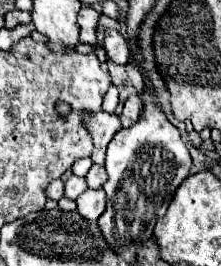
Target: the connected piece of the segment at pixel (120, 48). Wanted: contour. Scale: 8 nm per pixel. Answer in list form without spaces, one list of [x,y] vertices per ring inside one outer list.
[[[105,29],[103,49],[105,49],[109,61],[119,63],[119,65],[127,65],[127,61],[129,61],[129,47],[127,47],[123,35],[117,29]]]

